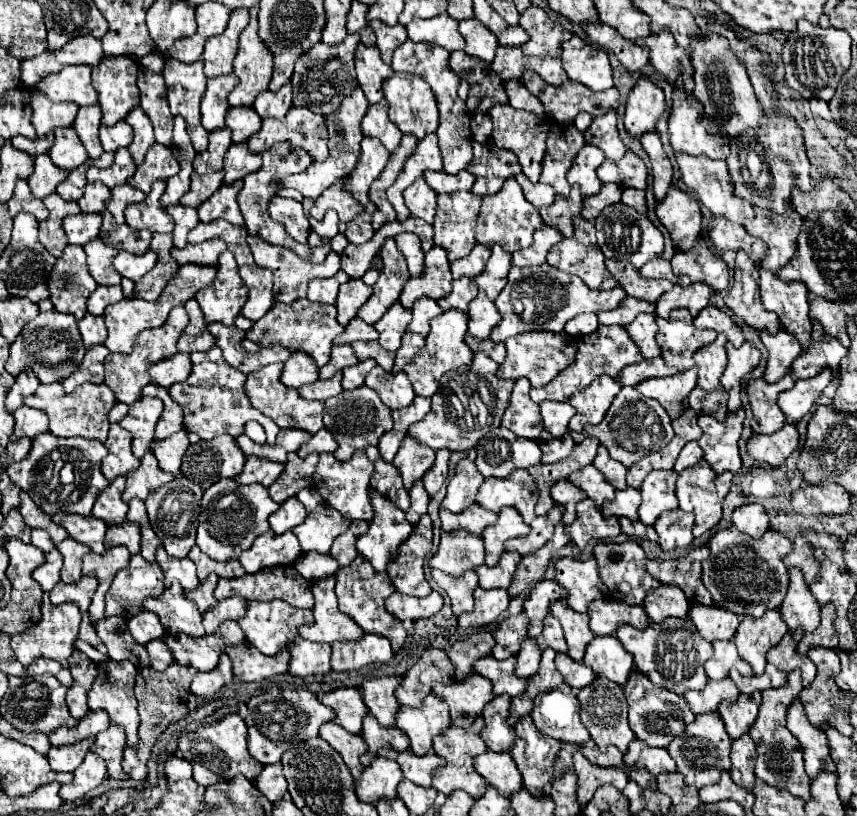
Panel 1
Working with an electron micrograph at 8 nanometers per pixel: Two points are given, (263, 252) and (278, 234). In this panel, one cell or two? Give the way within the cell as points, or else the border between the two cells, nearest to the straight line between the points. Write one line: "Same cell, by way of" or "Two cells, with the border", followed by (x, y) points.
Two cells, with the border (249, 235), (258, 236), (271, 244), (284, 246), (286, 249), (289, 249), (289, 252), (296, 253), (296, 255), (310, 263), (322, 264), (325, 261)

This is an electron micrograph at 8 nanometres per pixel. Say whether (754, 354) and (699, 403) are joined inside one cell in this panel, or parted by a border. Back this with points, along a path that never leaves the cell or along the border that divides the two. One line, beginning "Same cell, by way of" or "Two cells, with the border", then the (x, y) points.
Two cells, with the border (727, 342), (725, 348), (728, 362), (725, 366), (725, 371), (721, 378), (721, 384), (728, 396)

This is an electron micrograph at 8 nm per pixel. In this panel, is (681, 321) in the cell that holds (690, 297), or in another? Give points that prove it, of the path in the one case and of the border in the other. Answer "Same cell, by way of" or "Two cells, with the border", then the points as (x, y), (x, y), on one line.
Two cells, with the border (656, 316), (667, 319), (669, 317), (669, 314), (674, 309), (686, 308), (693, 315), (693, 318)

